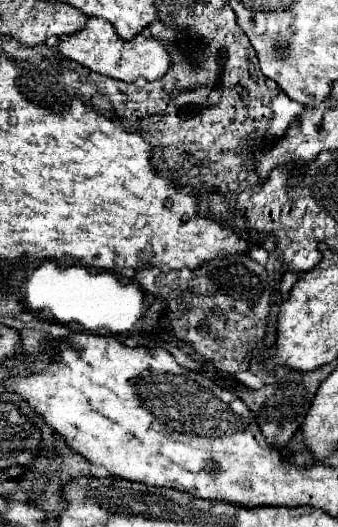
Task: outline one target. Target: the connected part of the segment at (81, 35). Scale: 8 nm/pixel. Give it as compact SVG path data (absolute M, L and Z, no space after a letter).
M89 18L85 28L65 36L59 44L59 52L97 72L97 74L103 74L103 76L109 76L109 78L115 78L115 80L123 80L123 82L135 82L137 78L145 78L145 80L157 80L161 78L167 68L169 68L169 56L167 56L167 50L159 44L159 40L151 38L151 36L135 36L131 40L123 40L115 34L115 30L111 28L111 24L107 24L107 20L103 18Z

